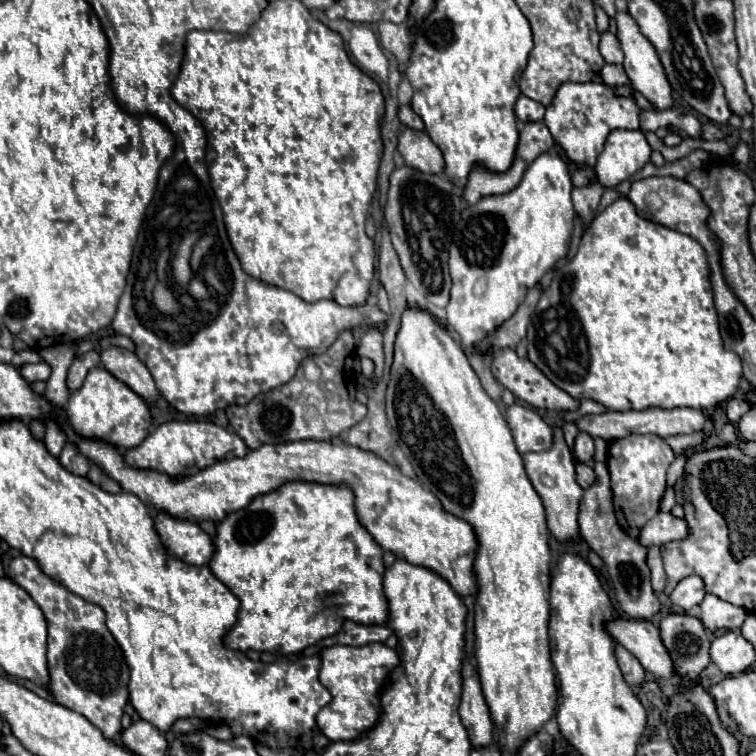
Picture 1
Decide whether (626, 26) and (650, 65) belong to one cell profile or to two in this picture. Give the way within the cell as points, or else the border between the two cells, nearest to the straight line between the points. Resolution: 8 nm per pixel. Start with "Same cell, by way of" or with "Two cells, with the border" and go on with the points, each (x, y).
Same cell, by way of (632, 48)

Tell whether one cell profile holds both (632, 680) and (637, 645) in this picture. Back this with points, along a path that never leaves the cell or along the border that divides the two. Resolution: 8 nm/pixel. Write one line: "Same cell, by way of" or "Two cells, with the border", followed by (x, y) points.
Two cells, with the border (616, 644), (620, 644), (623, 648), (629, 650), (639, 660), (648, 675)

